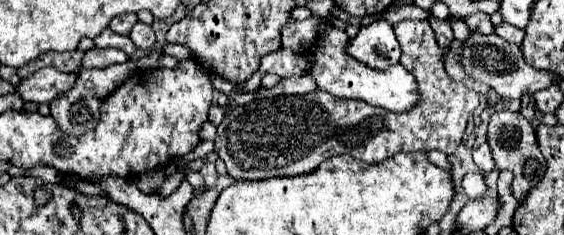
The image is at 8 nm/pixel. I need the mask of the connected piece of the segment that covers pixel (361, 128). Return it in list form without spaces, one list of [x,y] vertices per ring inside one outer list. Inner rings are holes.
[[[403,21],[403,23],[397,23],[393,29],[397,35],[397,41],[401,43],[400,63],[413,73],[421,88],[421,99],[411,111],[391,113],[387,109],[373,107],[359,99],[331,97],[327,91],[321,91],[321,89],[311,91],[303,97],[277,95],[267,99],[255,99],[247,105],[237,105],[225,115],[223,123],[217,127],[217,137],[215,137],[215,153],[225,161],[227,173],[235,181],[259,181],[269,177],[289,177],[289,175],[311,173],[333,155],[351,155],[365,163],[381,163],[381,159],[387,159],[401,151],[407,153],[407,151],[439,149],[451,155],[461,145],[467,119],[479,105],[479,97],[473,89],[457,85],[455,81],[449,79],[449,75],[443,69],[441,49],[427,21]]]

